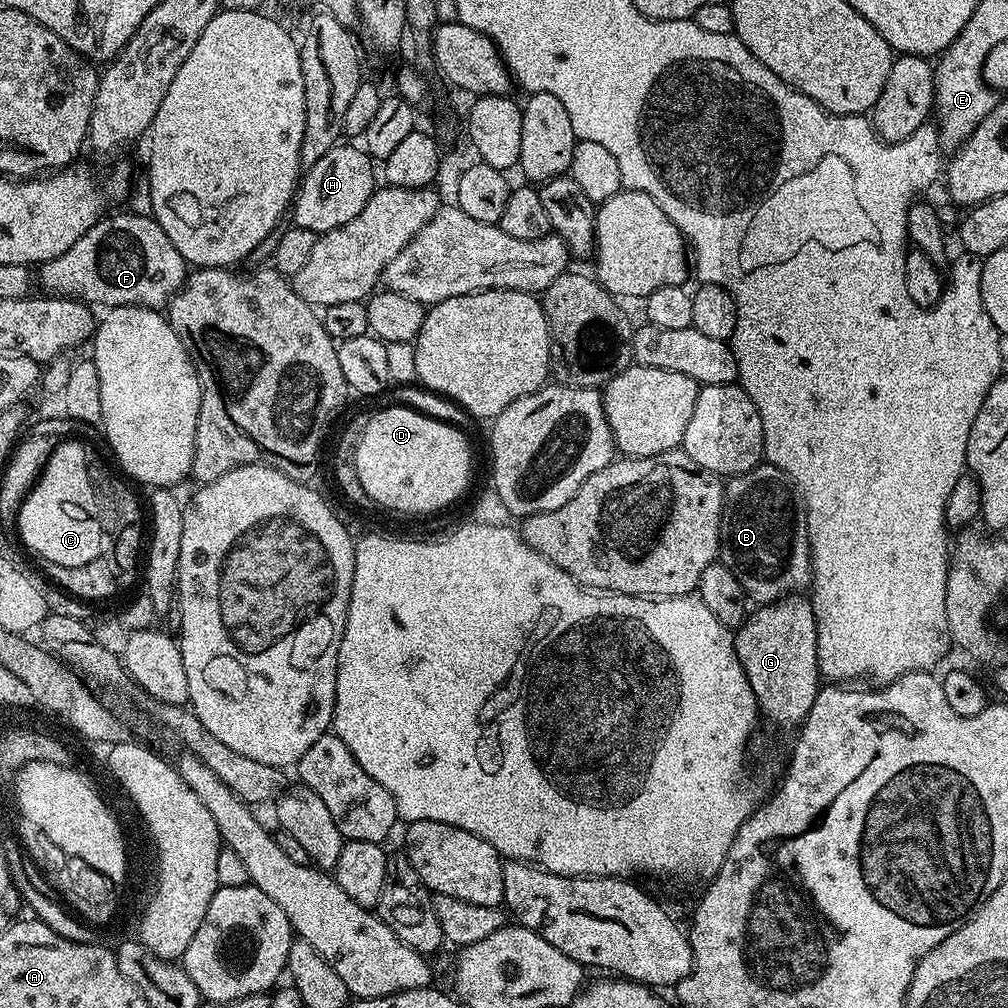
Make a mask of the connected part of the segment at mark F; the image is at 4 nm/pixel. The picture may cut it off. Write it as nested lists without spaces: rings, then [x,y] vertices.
[[[123,210],[117,216],[105,215],[66,254],[45,260],[38,268],[38,284],[56,298],[75,298],[89,305],[105,304],[105,309],[134,304],[142,308],[163,309],[173,294],[184,287],[190,271],[189,261],[174,250],[166,230],[151,216],[138,216]]]

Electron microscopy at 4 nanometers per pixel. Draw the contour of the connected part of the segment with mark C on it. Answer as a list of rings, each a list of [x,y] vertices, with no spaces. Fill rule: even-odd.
[[[61,439],[20,508],[21,542],[48,564],[82,566],[101,559],[96,552],[100,536],[96,532],[96,515],[92,512],[92,494],[88,492],[88,476],[84,476],[86,458],[87,447],[79,439]]]

